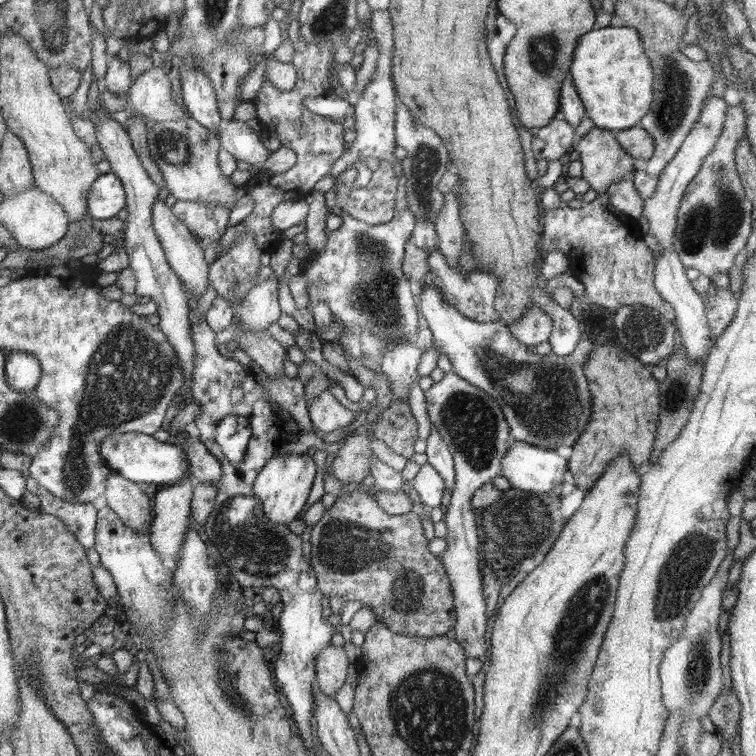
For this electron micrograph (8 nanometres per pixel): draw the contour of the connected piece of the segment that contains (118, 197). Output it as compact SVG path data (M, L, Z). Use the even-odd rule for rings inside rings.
M100 174L88 194L88 214L96 220L108 220L124 208L124 184L116 174Z

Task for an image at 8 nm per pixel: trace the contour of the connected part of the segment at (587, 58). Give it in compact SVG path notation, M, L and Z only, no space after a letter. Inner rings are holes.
M611 24L609 27L590 30L577 42L569 71L569 78L574 81L574 87L582 99L588 118L591 118L598 128L613 132L632 129L648 112L652 102L652 67L650 59L644 54L640 35L635 28Z

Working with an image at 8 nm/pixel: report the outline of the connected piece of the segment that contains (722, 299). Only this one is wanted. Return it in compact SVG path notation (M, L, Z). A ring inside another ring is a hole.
M713 286L711 302L706 308L706 320L715 337L722 335L730 327L738 309L740 292L732 292L730 287Z

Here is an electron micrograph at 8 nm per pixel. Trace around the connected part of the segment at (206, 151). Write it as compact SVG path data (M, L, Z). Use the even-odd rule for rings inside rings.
M188 113L183 117L155 123L148 128L147 145L163 174L168 192L177 200L223 204L226 208L234 202L234 184L230 176L218 166L218 132L210 132Z

